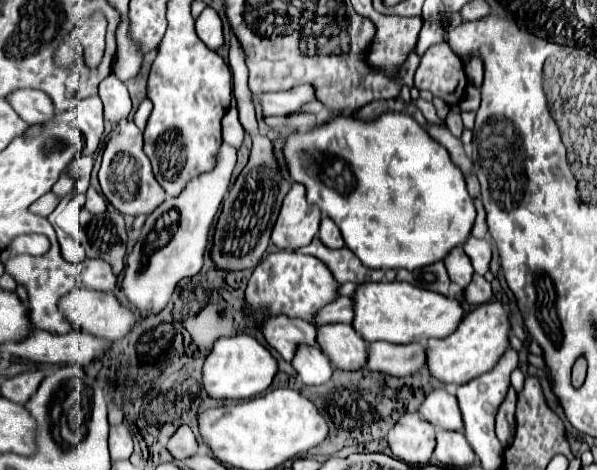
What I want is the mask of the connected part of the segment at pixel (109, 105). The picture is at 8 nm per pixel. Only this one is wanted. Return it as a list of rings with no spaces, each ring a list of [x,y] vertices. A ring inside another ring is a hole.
[[[110,74],[106,80],[102,80],[98,96],[104,104],[104,118],[108,122],[112,122],[112,126],[116,126],[120,120],[124,120],[128,116],[128,112],[132,108],[130,96],[128,96],[126,86],[114,74]]]

